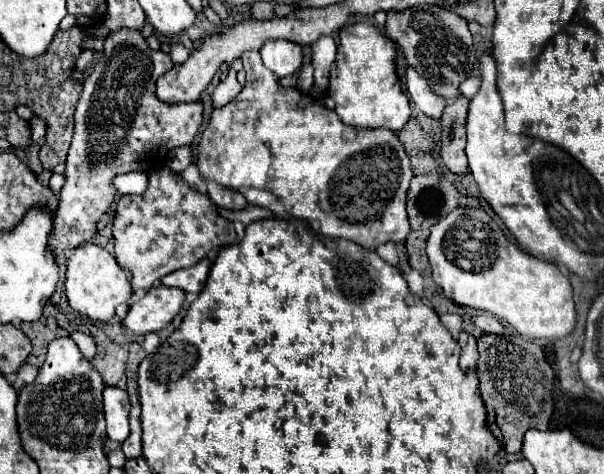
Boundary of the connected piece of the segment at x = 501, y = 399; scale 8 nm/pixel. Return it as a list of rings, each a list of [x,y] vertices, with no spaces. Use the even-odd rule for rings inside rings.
[[[513,330],[503,334],[483,334],[477,338],[479,362],[477,378],[479,392],[487,408],[487,426],[499,440],[501,448],[509,454],[517,454],[523,444],[523,434],[531,428],[549,428],[549,418],[553,414],[553,378],[555,372],[545,358],[539,344],[523,340]],[[533,382],[533,394],[531,394]]]

